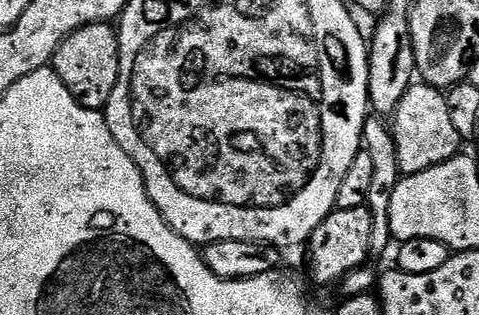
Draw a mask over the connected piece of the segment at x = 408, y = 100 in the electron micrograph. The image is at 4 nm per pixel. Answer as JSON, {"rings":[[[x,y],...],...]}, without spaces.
{"rings":[[[424,84],[410,86],[392,117],[391,129],[402,175],[427,172],[427,168],[435,168],[451,160],[463,146],[463,139],[453,127],[451,112],[447,112],[445,94],[434,86]]]}

